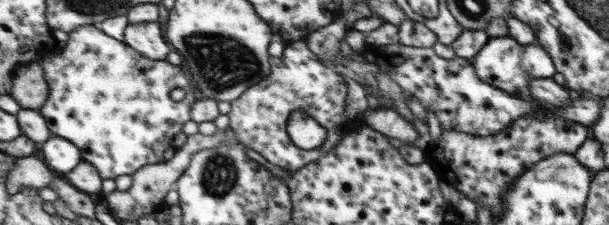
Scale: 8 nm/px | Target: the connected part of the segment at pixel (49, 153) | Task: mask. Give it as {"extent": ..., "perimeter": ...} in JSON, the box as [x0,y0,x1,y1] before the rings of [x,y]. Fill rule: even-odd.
{"extent":[41,137,84,175],"perimeter":[[[53,137],[49,142],[41,145],[44,160],[60,175],[73,172],[84,162],[82,151],[70,140]]]}

